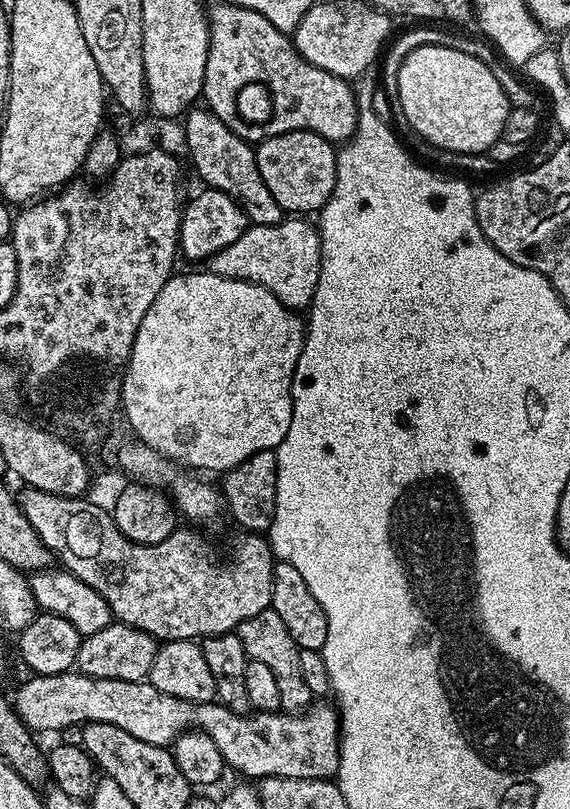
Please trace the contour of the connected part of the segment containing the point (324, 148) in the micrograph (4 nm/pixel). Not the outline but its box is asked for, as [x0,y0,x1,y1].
[255,132,336,214]

